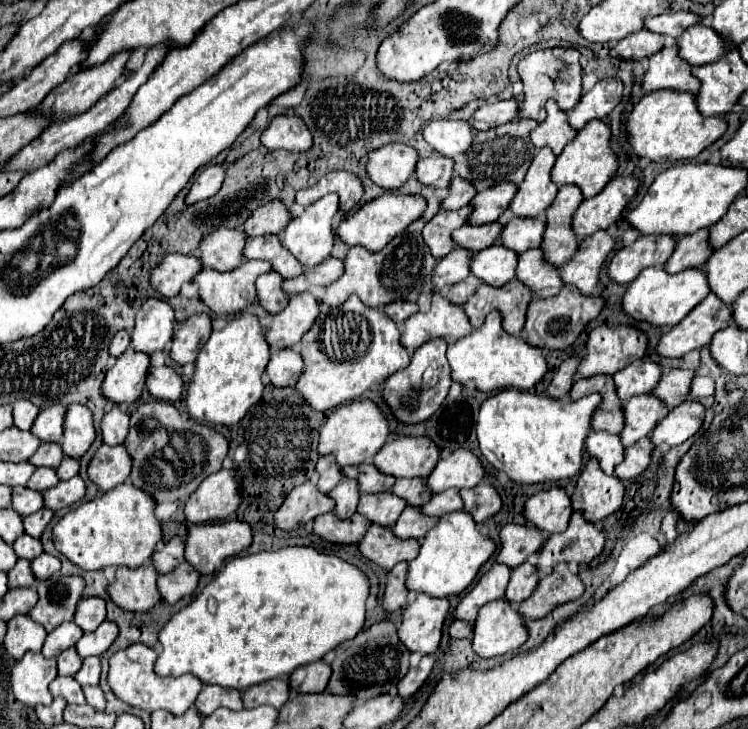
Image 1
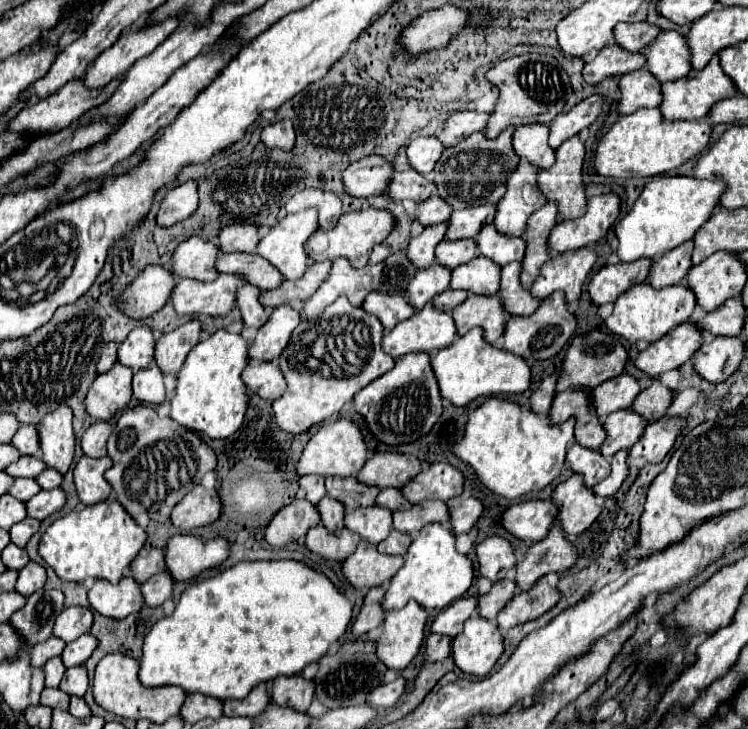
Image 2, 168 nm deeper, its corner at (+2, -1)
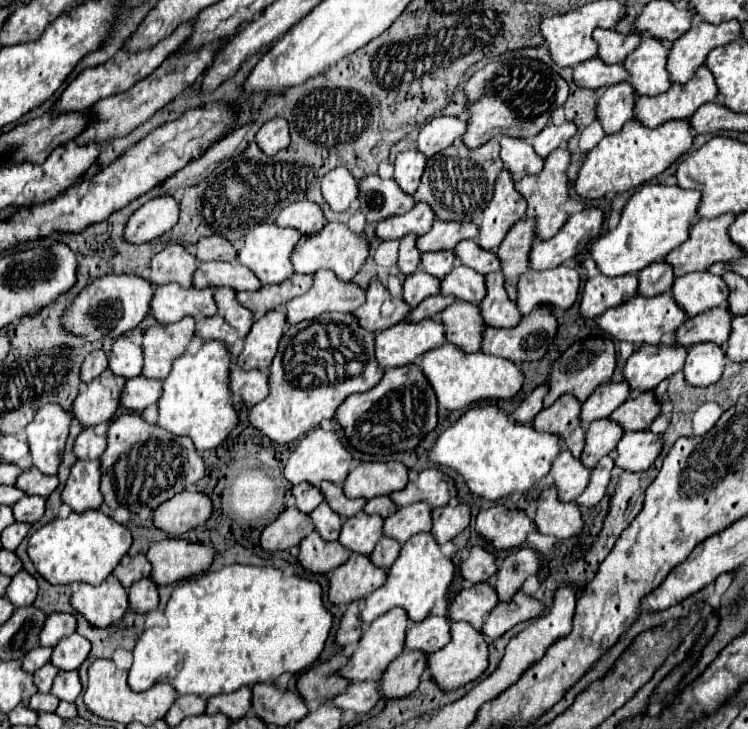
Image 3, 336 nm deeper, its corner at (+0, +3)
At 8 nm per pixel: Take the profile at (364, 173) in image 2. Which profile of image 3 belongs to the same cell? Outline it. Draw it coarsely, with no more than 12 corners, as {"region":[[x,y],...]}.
{"region":[[348,168],[322,178],[322,194],[334,212],[358,198],[358,180]]}

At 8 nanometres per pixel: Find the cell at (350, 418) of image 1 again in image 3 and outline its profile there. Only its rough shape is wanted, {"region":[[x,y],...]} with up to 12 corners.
{"region":[[314,428],[292,452],[288,482],[344,484],[352,454],[334,430]]}

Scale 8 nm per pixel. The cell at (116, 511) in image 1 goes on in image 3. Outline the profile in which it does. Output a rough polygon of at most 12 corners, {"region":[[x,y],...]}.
{"region":[[102,510],[36,530],[28,556],[50,584],[98,586],[132,532]]}

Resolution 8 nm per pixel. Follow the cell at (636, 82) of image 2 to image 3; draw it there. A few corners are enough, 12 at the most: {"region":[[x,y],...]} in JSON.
{"region":[[628,82],[608,86],[598,100],[606,134],[634,118],[636,94]]}

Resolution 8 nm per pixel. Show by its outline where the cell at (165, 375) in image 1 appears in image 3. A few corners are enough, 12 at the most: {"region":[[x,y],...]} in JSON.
{"region":[[128,378],[120,404],[142,412],[160,400],[162,380]]}

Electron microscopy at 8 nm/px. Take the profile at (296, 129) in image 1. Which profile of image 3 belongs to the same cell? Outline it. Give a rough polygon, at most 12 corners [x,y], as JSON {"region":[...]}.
{"region":[[268,120],[256,134],[266,154],[290,144],[288,120]]}

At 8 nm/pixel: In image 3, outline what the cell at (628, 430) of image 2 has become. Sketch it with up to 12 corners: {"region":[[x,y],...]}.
{"region":[[610,418],[590,422],[584,466],[616,448],[624,430]]}

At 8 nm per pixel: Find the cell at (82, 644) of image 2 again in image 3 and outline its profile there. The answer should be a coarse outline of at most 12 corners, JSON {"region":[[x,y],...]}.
{"region":[[72,634],[54,646],[50,662],[76,670],[86,660],[90,642]]}

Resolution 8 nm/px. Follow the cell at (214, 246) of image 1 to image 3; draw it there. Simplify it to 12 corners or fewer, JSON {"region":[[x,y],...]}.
{"region":[[168,244],[150,262],[152,284],[192,288],[200,260]]}

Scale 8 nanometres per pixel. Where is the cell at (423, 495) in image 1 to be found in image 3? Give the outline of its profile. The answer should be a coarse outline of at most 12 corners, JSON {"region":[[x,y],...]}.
{"region":[[376,496],[364,506],[366,514],[388,518],[398,506],[390,496]]}

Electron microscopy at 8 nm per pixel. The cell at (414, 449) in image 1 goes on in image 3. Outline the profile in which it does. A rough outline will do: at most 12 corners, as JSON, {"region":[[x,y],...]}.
{"region":[[362,462],[344,482],[348,498],[402,490],[402,462]]}

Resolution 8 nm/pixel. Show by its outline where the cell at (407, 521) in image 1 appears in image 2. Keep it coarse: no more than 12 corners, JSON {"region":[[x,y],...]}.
{"region":[[396,530],[378,544],[386,556],[404,556],[410,546],[408,534]]}

